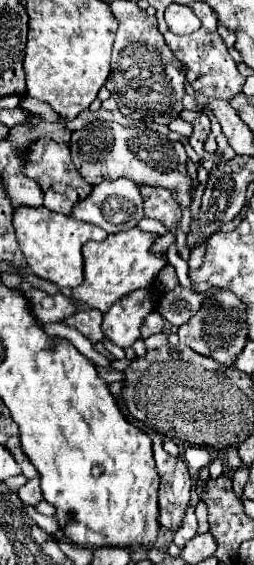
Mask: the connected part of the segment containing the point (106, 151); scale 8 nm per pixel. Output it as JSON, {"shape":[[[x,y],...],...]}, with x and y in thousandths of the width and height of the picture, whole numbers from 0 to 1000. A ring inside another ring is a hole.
{"shape":[[[358,214],[350,221],[287,232],[280,281],[327,317],[358,327],[390,327],[437,317],[516,317],[539,327],[657,331],[689,338],[705,366],[736,377],[752,366],[760,317],[736,306],[736,267],[713,250],[657,239],[626,239],[579,225],[492,225],[445,214]]]}

